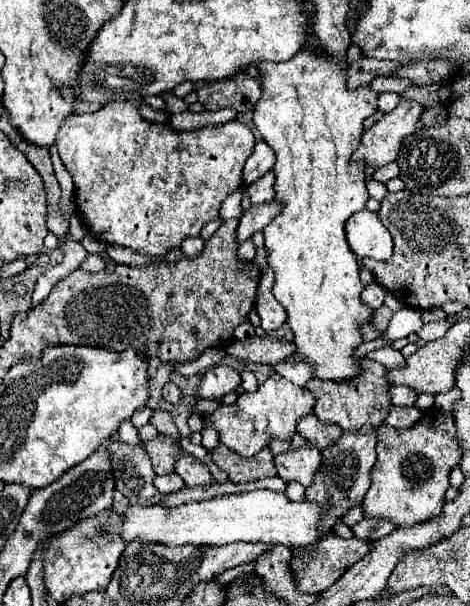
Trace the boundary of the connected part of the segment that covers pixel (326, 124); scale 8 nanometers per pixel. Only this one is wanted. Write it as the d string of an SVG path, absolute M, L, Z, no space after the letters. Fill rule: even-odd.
M308 45L304 47L300 53L296 53L296 57L292 57L290 61L284 61L284 63L270 63L270 61L264 61L258 65L260 71L264 73L260 77L260 85L262 85L262 97L260 101L256 103L254 107L254 125L256 129L262 133L264 141L274 149L276 153L276 165L274 165L274 173L276 173L276 201L280 201L284 205L282 213L278 217L274 218L274 221L270 225L266 226L263 230L265 239L265 248L268 249L267 261L268 265L274 269L276 273L276 283L272 287L272 295L276 297L276 301L286 309L288 313L288 327L292 329L292 343L296 345L296 353L300 355L302 361L310 363L312 369L314 369L314 379L324 379L324 381L350 381L354 379L356 375L360 375L360 357L354 355L354 349L360 347L364 343L362 339L362 333L360 333L360 327L364 323L372 323L372 317L374 317L374 309L368 307L366 303L362 303L360 299L360 293L364 289L362 281L360 281L360 267L356 265L356 255L352 253L348 241L346 241L346 233L344 233L344 223L348 221L350 215L354 215L356 211L364 209L366 207L366 201L368 201L368 191L366 191L366 175L364 175L364 165L362 163L352 163L352 153L356 151L356 147L360 145L360 139L362 139L362 133L364 133L364 127L362 127L362 121L366 117L370 117L374 111L376 111L376 99L378 95L366 85L366 87L358 87L356 91L350 91L346 87L346 69L348 69L348 63L346 61L334 61L330 57L320 57L316 53L316 47L314 45Z

